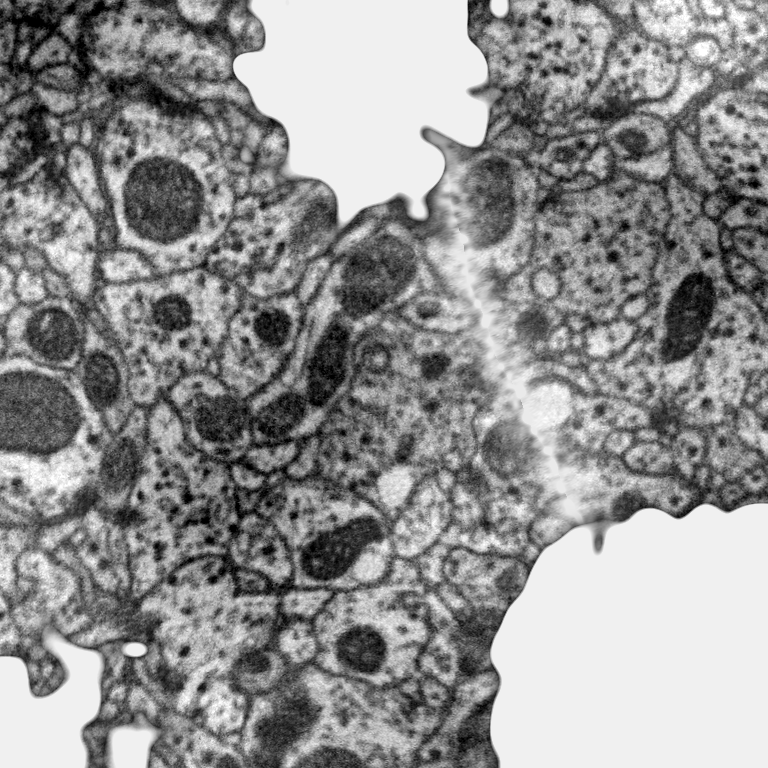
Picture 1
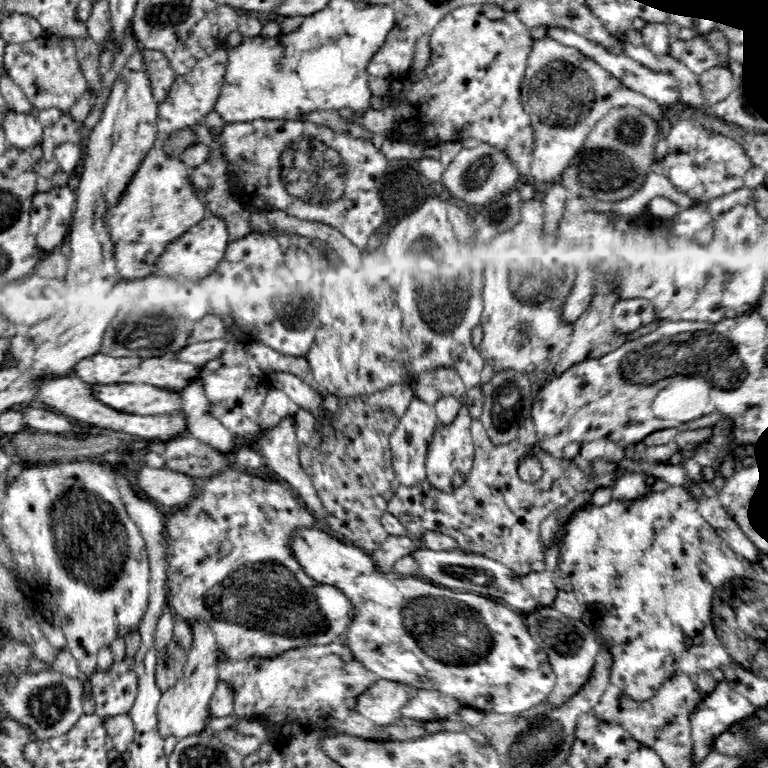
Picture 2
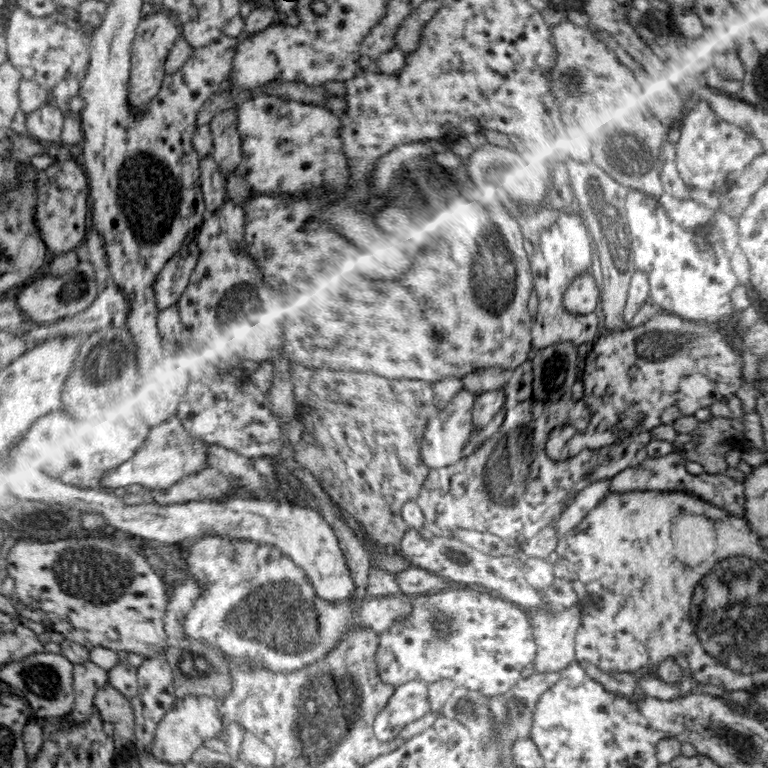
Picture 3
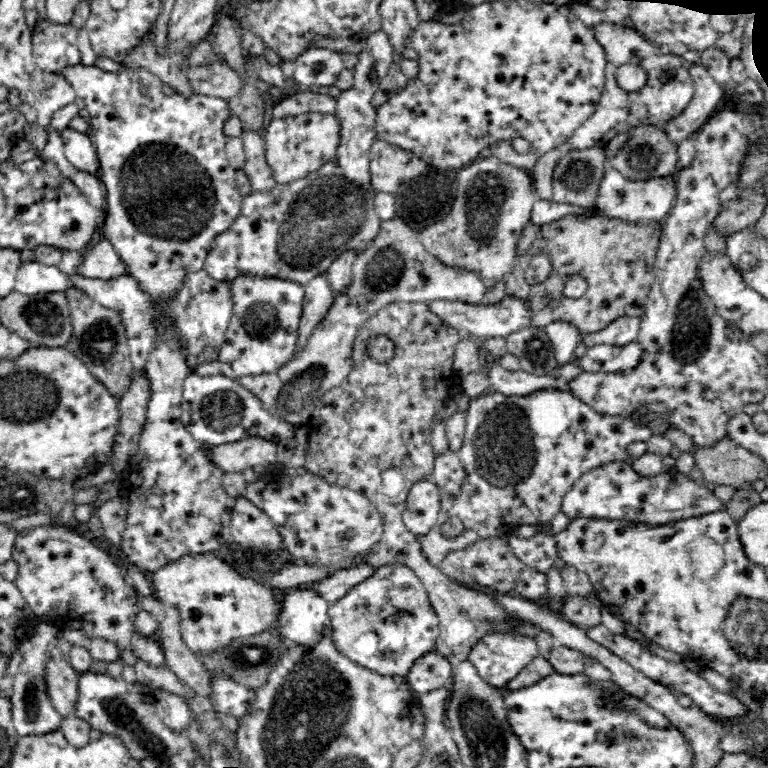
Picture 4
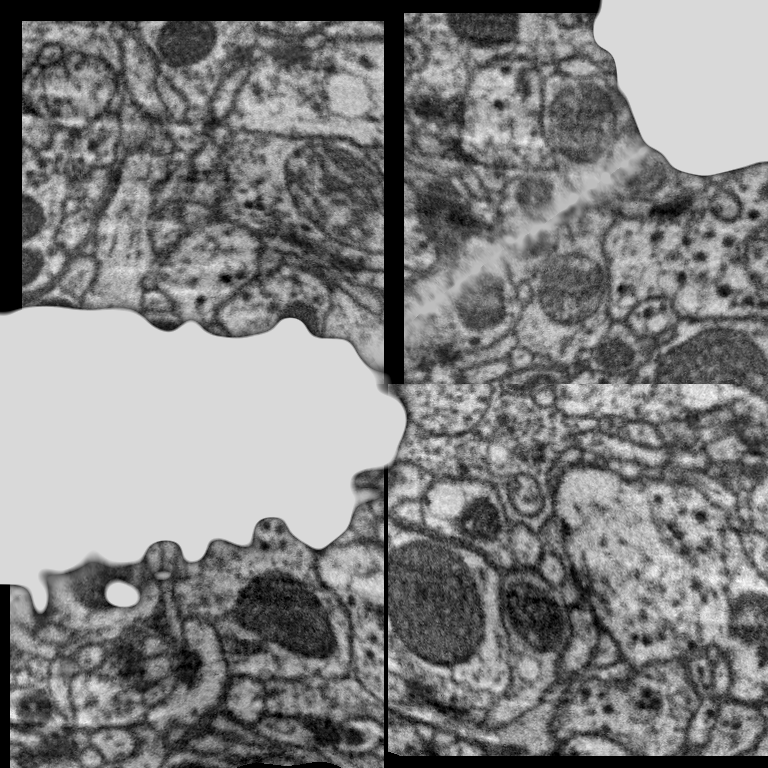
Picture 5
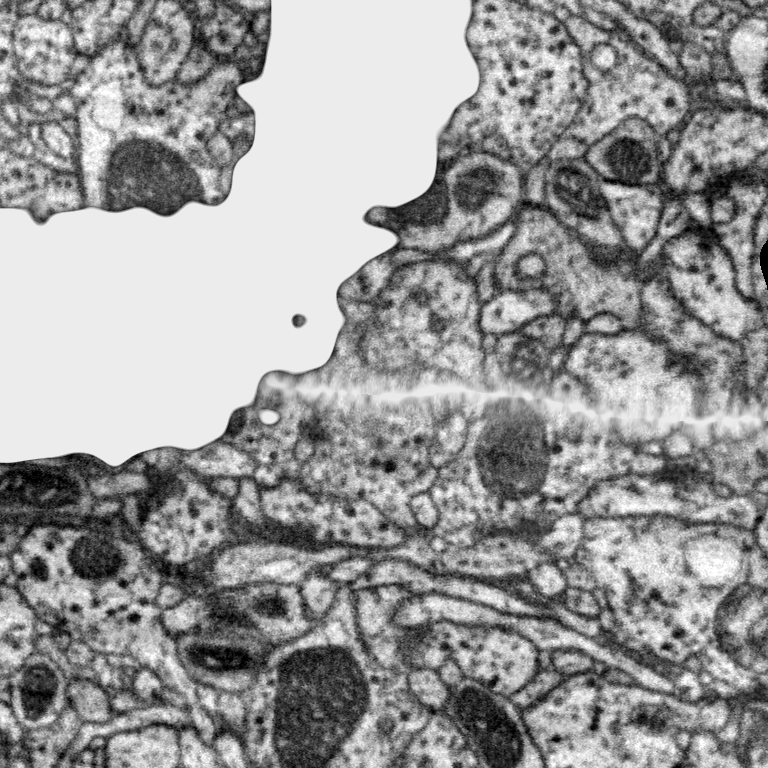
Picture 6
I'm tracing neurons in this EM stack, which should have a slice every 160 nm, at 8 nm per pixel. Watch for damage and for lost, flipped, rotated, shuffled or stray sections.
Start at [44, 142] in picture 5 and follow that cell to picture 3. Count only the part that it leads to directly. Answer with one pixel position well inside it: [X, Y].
[46, 126]

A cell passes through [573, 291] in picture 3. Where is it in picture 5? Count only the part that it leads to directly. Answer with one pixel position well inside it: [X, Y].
[757, 266]

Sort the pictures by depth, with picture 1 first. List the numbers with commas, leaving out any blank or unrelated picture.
1, 4, 6, 3, 2, 5

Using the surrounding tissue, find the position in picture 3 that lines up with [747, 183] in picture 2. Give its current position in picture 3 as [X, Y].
[749, 167]

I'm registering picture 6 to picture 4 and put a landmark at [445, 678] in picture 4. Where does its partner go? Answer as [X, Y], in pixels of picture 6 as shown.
[456, 679]

